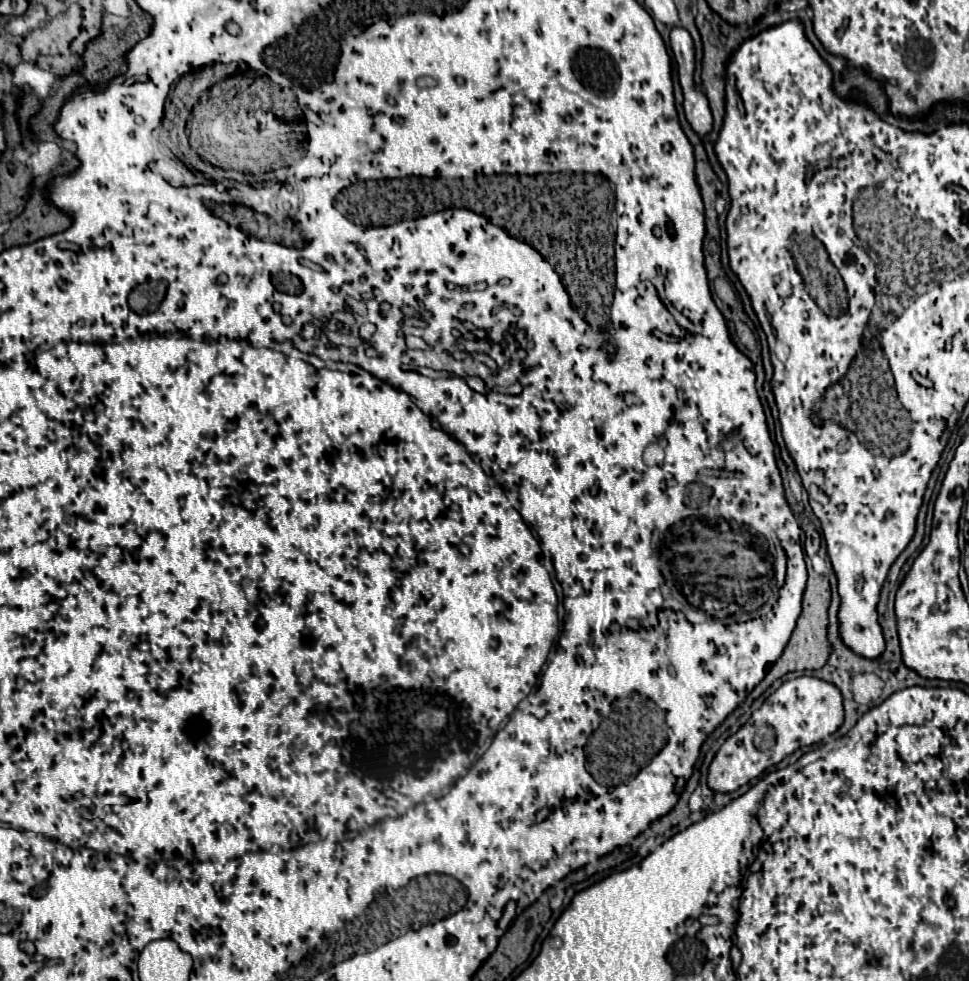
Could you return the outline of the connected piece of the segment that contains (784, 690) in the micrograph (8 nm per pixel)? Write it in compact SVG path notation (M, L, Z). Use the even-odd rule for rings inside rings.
M799 676L783 682L759 710L729 736L717 750L709 766L709 786L717 792L733 792L739 786L760 778L769 766L779 764L785 756L797 748L811 746L831 736L843 722L843 698L831 682L823 682L813 676Z

